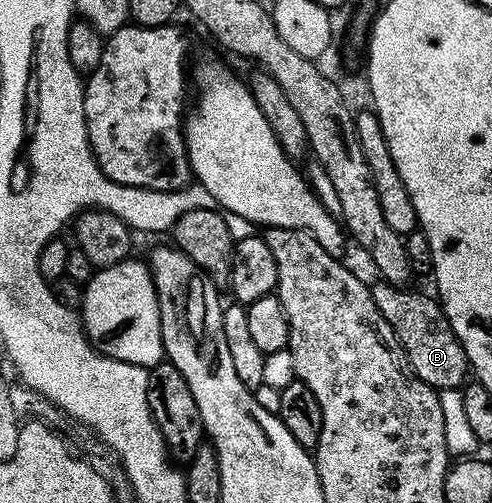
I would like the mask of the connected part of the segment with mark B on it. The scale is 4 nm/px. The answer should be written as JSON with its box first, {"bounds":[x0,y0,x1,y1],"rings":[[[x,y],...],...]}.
{"bounds":[371,280,471,392],"rings":[[[384,280],[372,283],[371,289],[375,308],[379,308],[383,320],[391,324],[415,376],[438,392],[464,387],[471,374],[469,358],[465,355],[463,344],[455,336],[440,301],[432,293],[420,294],[417,290],[392,286]]]}

